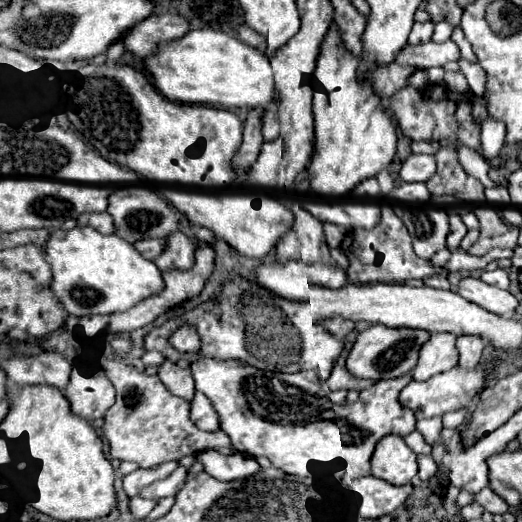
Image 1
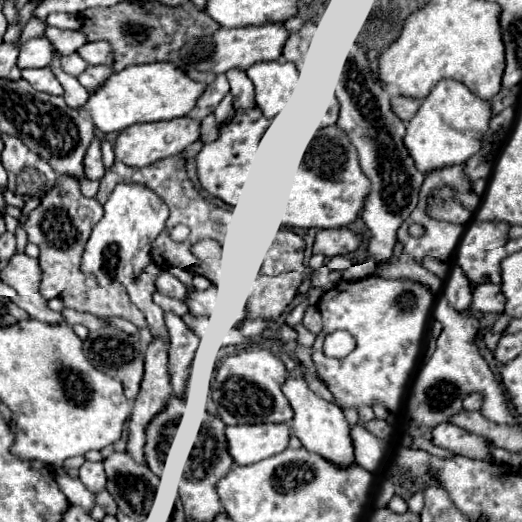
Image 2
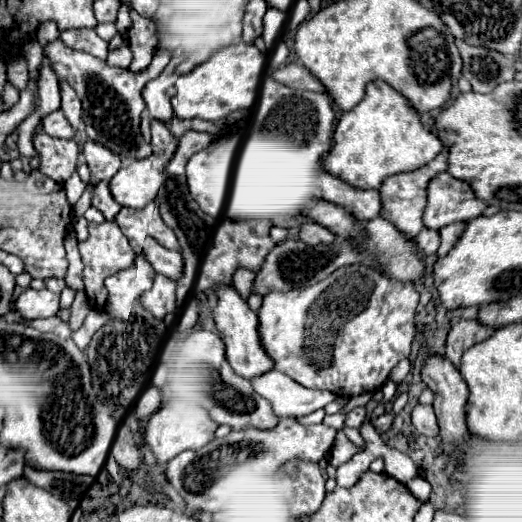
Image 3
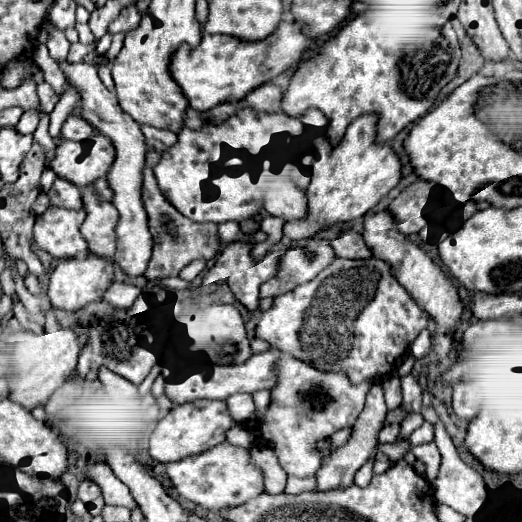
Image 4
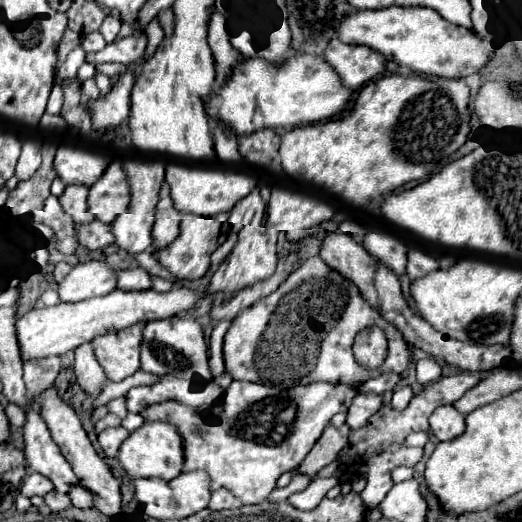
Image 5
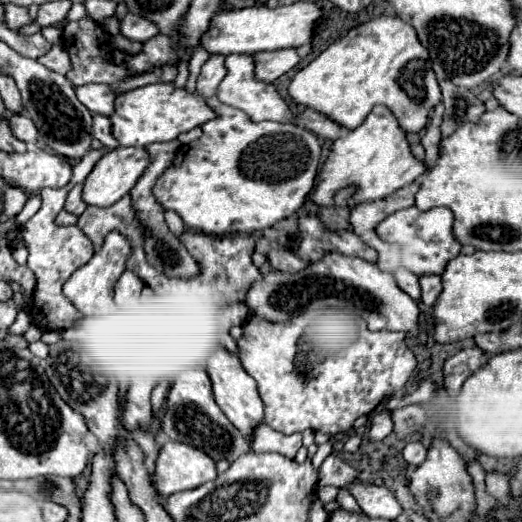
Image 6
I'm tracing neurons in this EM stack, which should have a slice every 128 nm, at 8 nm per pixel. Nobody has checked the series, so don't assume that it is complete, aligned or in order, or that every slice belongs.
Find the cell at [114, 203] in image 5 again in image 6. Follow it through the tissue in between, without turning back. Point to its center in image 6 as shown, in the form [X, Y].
[128, 292]

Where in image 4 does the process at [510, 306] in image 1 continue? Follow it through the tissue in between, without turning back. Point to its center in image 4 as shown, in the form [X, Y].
[75, 283]

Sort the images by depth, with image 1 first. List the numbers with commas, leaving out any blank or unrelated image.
1, 5, 4, 3, 6, 2

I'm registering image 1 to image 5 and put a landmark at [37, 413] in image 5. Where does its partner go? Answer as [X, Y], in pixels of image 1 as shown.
[501, 424]

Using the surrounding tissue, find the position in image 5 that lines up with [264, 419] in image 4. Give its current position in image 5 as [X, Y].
[228, 444]

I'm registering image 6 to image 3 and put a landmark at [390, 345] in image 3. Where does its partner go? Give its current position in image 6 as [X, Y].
[376, 380]

